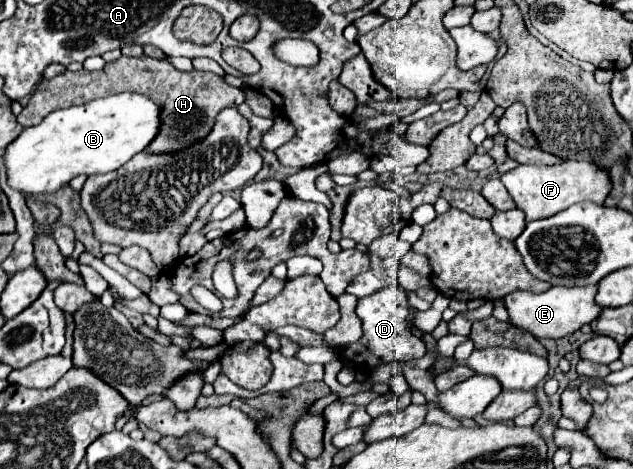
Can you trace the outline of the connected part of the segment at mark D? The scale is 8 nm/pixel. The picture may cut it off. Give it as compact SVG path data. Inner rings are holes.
M388 286L388 288L378 290L376 294L370 294L362 300L358 300L356 314L362 320L362 330L364 330L364 336L358 342L360 342L360 346L364 346L366 352L376 356L378 360L408 362L408 360L422 358L426 354L424 342L408 330L408 324L406 324L408 300L406 300L406 292L402 288Z

